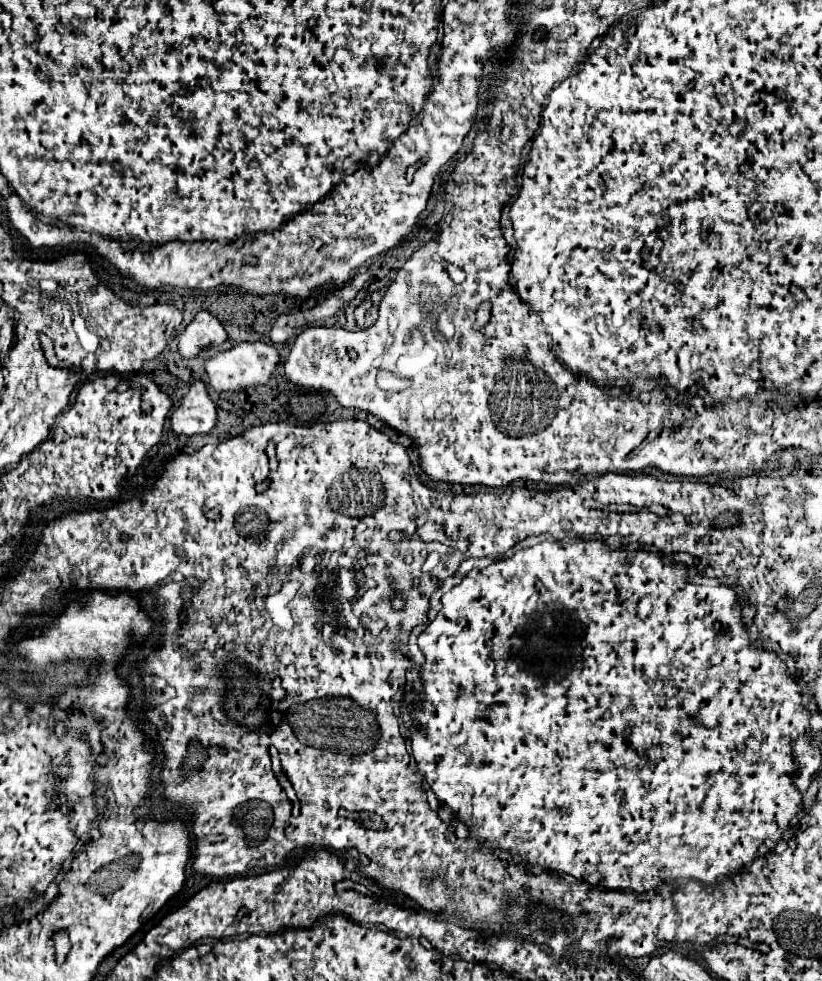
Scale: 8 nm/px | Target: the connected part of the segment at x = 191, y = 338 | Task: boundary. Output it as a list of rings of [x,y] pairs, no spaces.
[[[200,311],[178,337],[180,355],[186,359],[192,359],[204,347],[222,345],[222,343],[226,343],[226,339],[228,337],[226,337],[226,331],[220,325],[220,321],[216,317],[212,317],[208,311]]]

